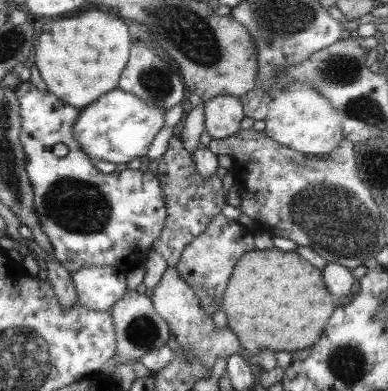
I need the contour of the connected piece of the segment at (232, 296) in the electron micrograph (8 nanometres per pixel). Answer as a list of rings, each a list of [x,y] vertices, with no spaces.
[[[275,247],[266,250],[254,248],[241,256],[220,304],[227,319],[226,327],[238,338],[243,351],[253,356],[265,349],[293,353],[310,347],[319,338],[335,308],[322,280],[321,270],[295,251],[281,251]]]

